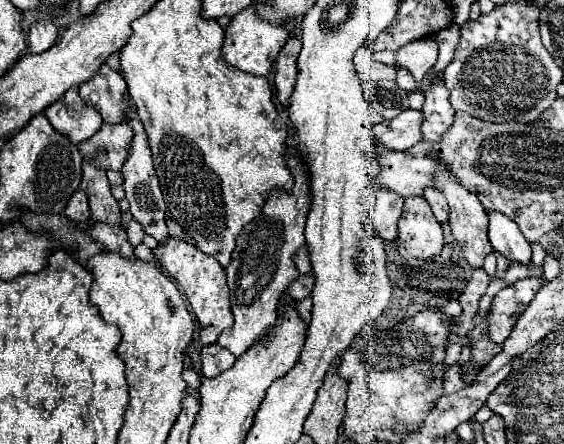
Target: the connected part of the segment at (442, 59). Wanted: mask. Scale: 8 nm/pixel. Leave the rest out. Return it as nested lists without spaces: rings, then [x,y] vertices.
[[[451,23],[447,29],[443,29],[435,35],[435,41],[439,43],[439,59],[433,65],[433,73],[429,75],[429,79],[425,79],[425,85],[431,83],[431,79],[435,79],[439,75],[439,71],[443,71],[445,65],[449,65],[449,61],[453,59],[453,51],[459,41],[459,25]]]

